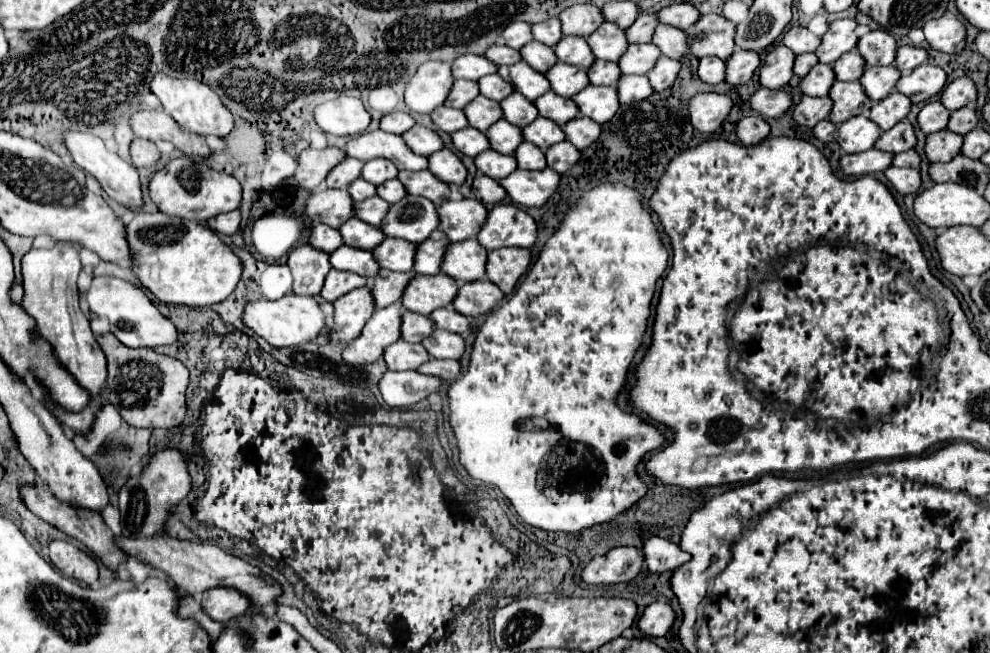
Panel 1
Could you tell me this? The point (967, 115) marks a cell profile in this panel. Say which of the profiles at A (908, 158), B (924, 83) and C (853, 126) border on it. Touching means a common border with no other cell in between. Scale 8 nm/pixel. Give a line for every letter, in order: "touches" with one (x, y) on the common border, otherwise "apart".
A: apart
B: apart
C: apart

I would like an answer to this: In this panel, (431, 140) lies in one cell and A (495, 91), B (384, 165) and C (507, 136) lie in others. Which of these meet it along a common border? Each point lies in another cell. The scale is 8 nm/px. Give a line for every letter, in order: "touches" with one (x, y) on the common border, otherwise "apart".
A: apart
B: apart
C: apart

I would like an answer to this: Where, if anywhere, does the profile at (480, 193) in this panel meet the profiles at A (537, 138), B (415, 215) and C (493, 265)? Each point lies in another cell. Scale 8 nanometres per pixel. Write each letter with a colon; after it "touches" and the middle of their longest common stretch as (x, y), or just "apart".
A: apart
B: apart
C: apart

